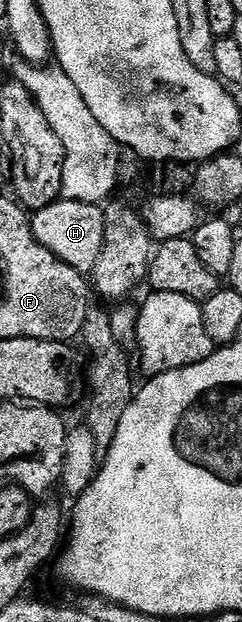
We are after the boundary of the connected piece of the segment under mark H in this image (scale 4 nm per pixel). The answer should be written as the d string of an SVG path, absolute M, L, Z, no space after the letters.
M58 199L32 214L33 238L63 263L75 267L83 275L92 274L103 251L106 210L100 204L71 202Z

